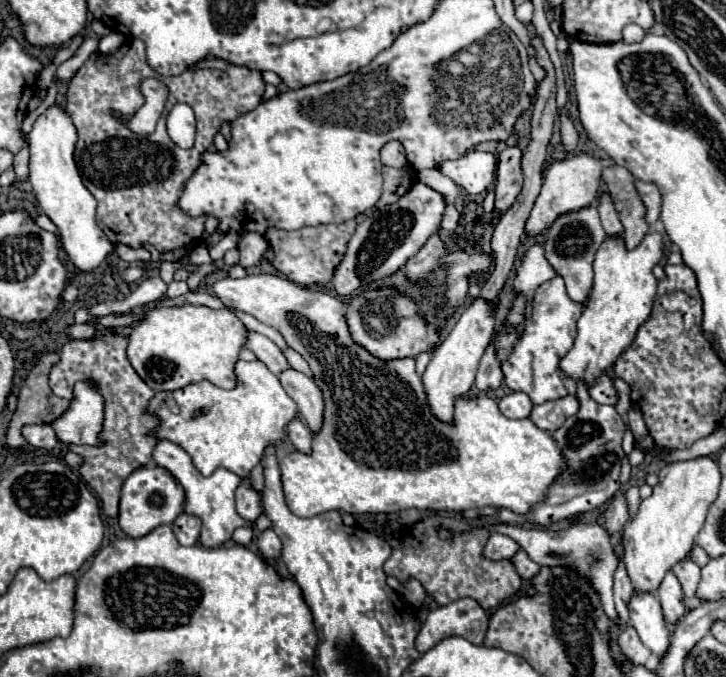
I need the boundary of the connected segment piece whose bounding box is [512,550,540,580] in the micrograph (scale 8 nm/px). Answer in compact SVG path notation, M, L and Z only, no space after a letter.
M520 550L520 552L512 558L512 562L514 562L518 574L520 574L524 580L530 580L530 578L534 578L534 576L540 572L540 566L538 566L536 562L532 562L524 550Z

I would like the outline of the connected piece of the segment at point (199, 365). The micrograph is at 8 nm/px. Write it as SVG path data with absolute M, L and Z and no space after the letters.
M180 306L180 308L150 308L140 324L132 328L128 340L128 358L136 374L154 390L178 390L194 382L208 380L220 388L232 390L236 388L236 374L234 366L238 362L238 354L246 344L246 326L240 318L228 310L212 310L208 306Z

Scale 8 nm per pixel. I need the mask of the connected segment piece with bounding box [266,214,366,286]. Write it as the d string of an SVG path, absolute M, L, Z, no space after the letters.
M360 214L352 220L346 220L342 224L322 224L322 226L314 226L314 228L300 228L294 232L288 230L278 230L278 228L268 228L266 230L266 238L272 246L274 258L270 260L270 264L282 272L288 280L300 284L300 286L312 286L312 284L328 284L334 276L336 266L340 264L348 240L352 238L358 222L362 222L366 218L366 214Z

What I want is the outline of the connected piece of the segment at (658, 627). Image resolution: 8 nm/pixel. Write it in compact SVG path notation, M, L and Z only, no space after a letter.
M638 594L630 600L630 624L636 628L642 644L662 658L670 648L670 630L666 626L662 606L654 594Z

